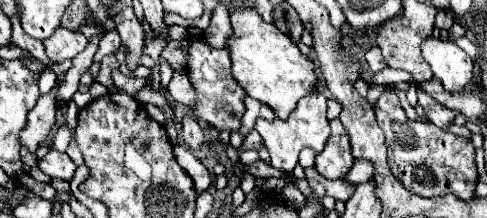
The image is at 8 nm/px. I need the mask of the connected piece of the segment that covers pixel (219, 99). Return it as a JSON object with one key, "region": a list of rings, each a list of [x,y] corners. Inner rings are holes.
{"region":[[[191,38],[187,52],[185,72],[195,90],[195,108],[193,116],[201,122],[211,124],[217,130],[239,130],[241,116],[245,112],[243,98],[247,96],[243,88],[239,88],[237,80],[231,76],[231,58],[227,56],[227,48],[213,48],[205,42],[205,38]]]}

